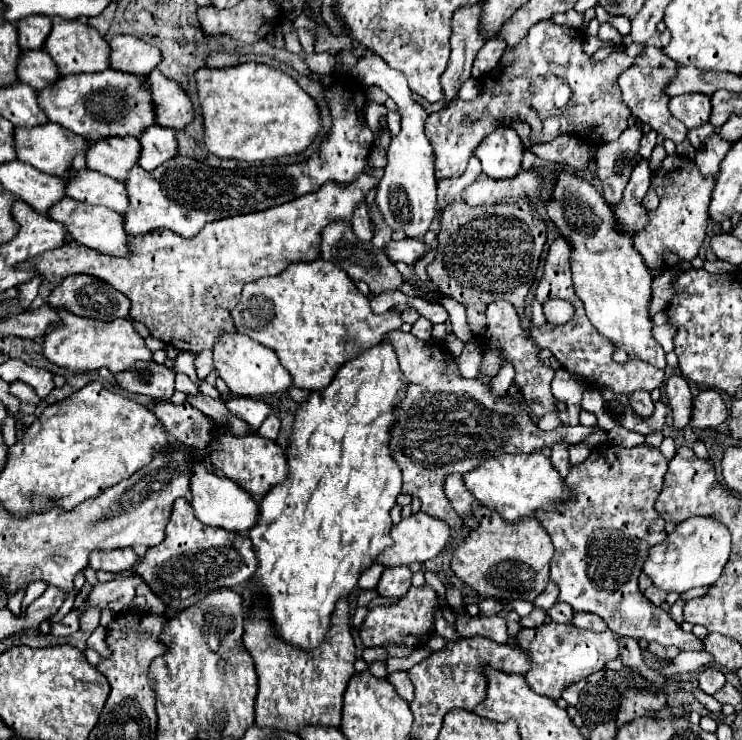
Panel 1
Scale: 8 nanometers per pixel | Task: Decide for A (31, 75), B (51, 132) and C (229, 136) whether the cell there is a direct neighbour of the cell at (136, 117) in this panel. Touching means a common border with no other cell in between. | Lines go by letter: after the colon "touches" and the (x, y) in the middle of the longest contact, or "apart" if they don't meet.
A: touches (50, 85)
B: touches (68, 129)
C: apart

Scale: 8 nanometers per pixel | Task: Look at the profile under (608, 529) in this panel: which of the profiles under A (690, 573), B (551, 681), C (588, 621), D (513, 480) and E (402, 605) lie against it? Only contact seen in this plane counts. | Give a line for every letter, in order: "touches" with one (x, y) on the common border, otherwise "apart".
A: touches (649, 550)
B: touches (614, 632)
C: touches (594, 614)
D: touches (555, 502)
E: apart

